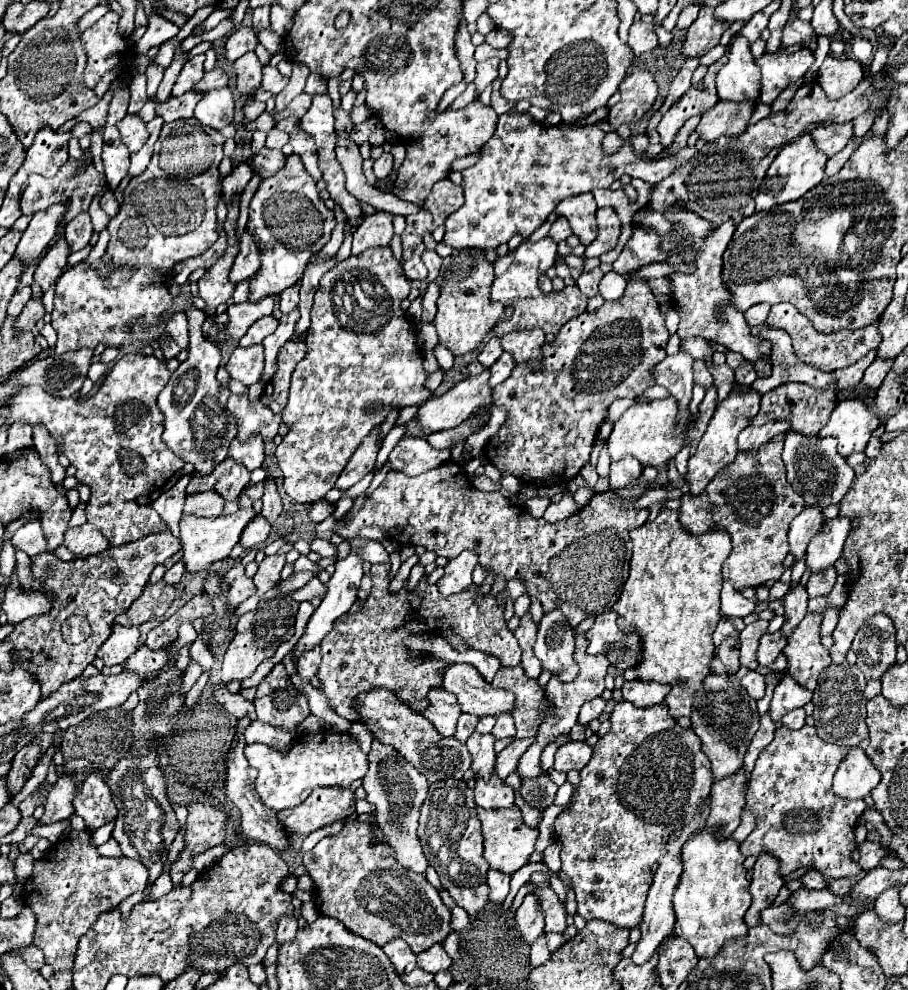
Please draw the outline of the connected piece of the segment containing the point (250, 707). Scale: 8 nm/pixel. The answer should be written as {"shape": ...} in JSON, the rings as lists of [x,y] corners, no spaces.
{"shape":[[[216,688],[214,690],[214,698],[216,702],[226,708],[234,718],[244,718],[248,716],[250,720],[256,720],[256,712],[254,712],[254,704],[248,702],[240,692],[238,694],[230,694],[226,688]]]}

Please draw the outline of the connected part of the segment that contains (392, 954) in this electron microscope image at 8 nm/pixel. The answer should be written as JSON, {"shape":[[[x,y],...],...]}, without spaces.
{"shape":[[[396,938],[396,940],[388,942],[386,946],[382,946],[382,950],[390,958],[396,972],[408,974],[416,968],[416,954],[410,950],[410,946],[402,938]]]}

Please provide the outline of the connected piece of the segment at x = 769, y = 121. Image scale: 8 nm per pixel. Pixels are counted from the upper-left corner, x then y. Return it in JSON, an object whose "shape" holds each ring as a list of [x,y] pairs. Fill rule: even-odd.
{"shape":[[[864,78],[846,96],[838,100],[828,100],[816,82],[802,86],[782,112],[770,114],[768,118],[750,124],[740,136],[722,136],[714,142],[706,142],[692,160],[682,164],[676,172],[672,172],[668,178],[652,188],[648,206],[656,212],[666,212],[670,206],[678,204],[702,216],[704,220],[710,220],[714,228],[718,228],[718,224],[726,220],[734,220],[738,224],[742,218],[748,218],[756,212],[754,198],[760,188],[760,180],[766,176],[766,168],[770,168],[776,152],[784,148],[790,140],[812,132],[812,128],[818,124],[850,122],[866,112],[866,96],[862,96],[866,88],[870,88],[868,78]]]}

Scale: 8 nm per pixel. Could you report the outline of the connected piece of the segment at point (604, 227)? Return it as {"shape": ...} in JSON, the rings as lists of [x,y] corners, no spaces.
{"shape":[[[600,208],[596,212],[596,220],[598,220],[598,238],[594,240],[594,244],[590,244],[584,252],[586,258],[598,258],[600,254],[612,250],[618,242],[620,236],[620,220],[614,212],[614,208]]]}

